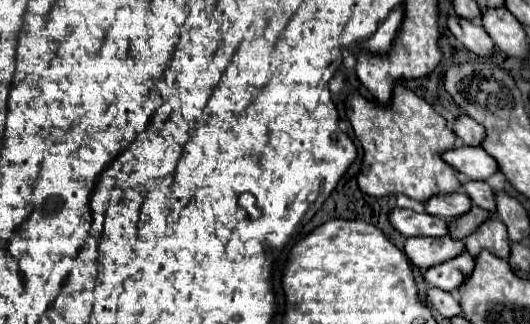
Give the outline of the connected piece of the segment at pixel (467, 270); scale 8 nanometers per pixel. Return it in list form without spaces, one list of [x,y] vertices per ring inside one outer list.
[[[461,254],[451,262],[443,262],[435,268],[429,268],[425,272],[425,280],[439,290],[457,292],[461,284],[467,280],[467,276],[473,272],[473,268],[475,268],[475,260],[469,254]]]

